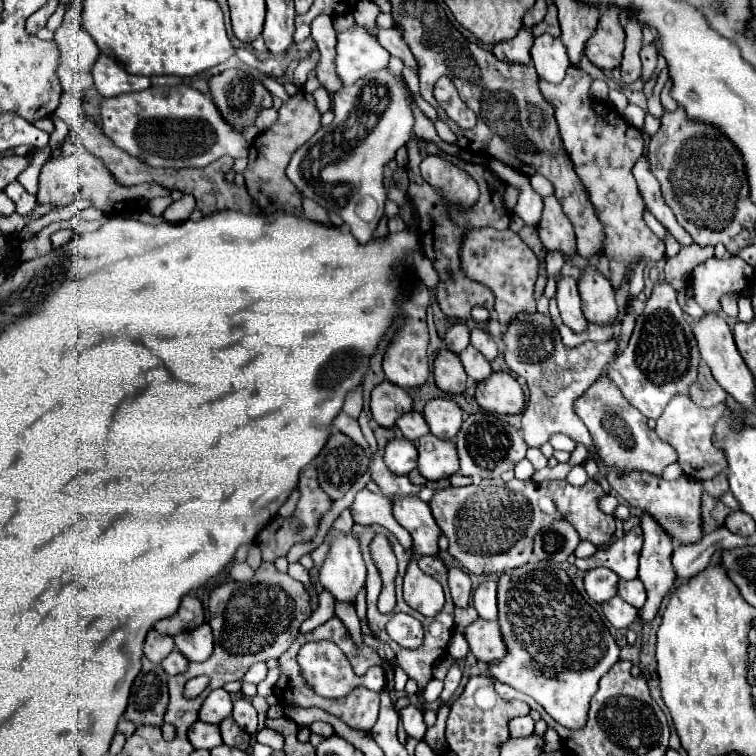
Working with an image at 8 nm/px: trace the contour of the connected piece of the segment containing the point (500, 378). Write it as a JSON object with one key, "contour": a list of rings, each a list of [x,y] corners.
{"contour":[[[492,372],[488,380],[478,382],[476,400],[496,414],[518,414],[524,408],[524,392],[510,372]]]}

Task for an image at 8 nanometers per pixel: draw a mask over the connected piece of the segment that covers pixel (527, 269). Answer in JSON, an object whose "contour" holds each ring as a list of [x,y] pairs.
{"contour":[[[470,228],[462,248],[462,270],[468,274],[468,278],[486,284],[494,292],[494,310],[498,312],[498,320],[502,324],[508,324],[508,320],[518,312],[536,310],[534,284],[538,276],[538,258],[510,228],[502,232],[494,228]]]}

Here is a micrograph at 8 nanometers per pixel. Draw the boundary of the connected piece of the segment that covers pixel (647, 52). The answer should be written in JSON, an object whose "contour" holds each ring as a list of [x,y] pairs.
{"contour":[[[648,44],[648,46],[644,46],[644,48],[642,48],[640,56],[642,56],[642,82],[646,84],[646,82],[652,78],[654,70],[656,70],[658,54],[656,54],[656,48],[654,48],[652,44]]]}

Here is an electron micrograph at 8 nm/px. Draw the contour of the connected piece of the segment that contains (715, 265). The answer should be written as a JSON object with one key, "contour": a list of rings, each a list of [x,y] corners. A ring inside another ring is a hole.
{"contour":[[[710,258],[692,272],[696,302],[706,312],[720,312],[720,296],[746,290],[754,278],[754,268],[740,258]]]}

